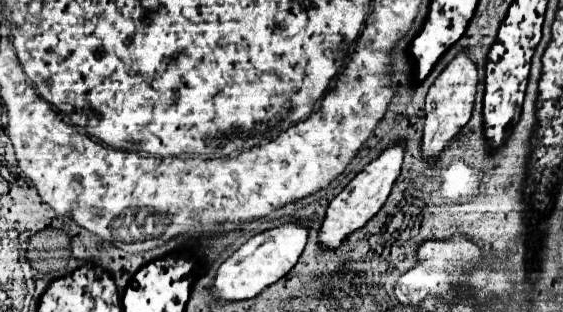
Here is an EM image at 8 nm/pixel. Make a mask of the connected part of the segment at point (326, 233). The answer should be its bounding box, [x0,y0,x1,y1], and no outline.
[319,140,407,248]

